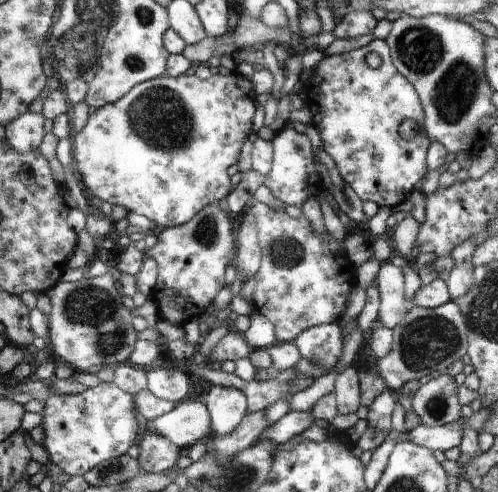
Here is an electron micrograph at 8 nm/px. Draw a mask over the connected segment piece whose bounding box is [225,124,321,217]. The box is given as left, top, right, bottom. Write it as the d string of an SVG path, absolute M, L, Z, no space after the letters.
M287 124L282 130L279 130L274 139L271 140L274 152L272 160L272 170L269 174L262 175L257 171L250 169L242 173L242 180L236 186L236 190L228 195L227 208L232 210L236 216L242 216L246 207L252 200L252 195L259 186L268 186L270 192L281 200L286 206L298 206L301 208L304 202L317 199L320 196L320 182L316 176L316 164L314 164L314 154L310 148L310 140L300 133L290 124Z

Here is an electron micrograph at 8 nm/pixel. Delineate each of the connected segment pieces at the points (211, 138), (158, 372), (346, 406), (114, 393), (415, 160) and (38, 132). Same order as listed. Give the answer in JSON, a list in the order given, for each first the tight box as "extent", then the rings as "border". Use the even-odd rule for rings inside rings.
[{"extent":[72,71,256,228],"border":[[[233,71],[229,75],[220,75],[218,73],[215,78],[200,79],[196,75],[180,75],[178,78],[172,78],[167,74],[141,82],[134,86],[126,96],[120,98],[119,101],[102,106],[88,117],[87,124],[77,133],[73,133],[72,156],[73,167],[80,178],[81,187],[90,190],[94,194],[96,200],[106,201],[111,205],[120,205],[127,209],[127,212],[136,212],[146,216],[148,220],[156,222],[162,228],[179,227],[190,221],[196,213],[199,213],[204,206],[214,204],[216,200],[222,200],[228,192],[230,192],[230,180],[228,180],[228,166],[238,162],[238,154],[242,144],[246,142],[246,136],[252,130],[252,118],[256,112],[256,92],[252,88],[252,82],[246,78],[246,86],[244,86],[244,78],[240,73]]]},{"extent":[146,368,190,403],"border":[[[156,368],[146,373],[147,389],[162,400],[179,403],[185,401],[190,378],[176,368]]]},{"extent":[333,366,361,414],"border":[[[348,366],[346,370],[342,370],[338,374],[338,378],[334,382],[333,393],[336,396],[340,414],[356,413],[361,405],[358,372],[357,366]]]},{"extent":[43,381,136,476],"border":[[[102,381],[80,394],[50,396],[44,404],[43,447],[50,462],[57,464],[68,476],[83,476],[111,458],[126,455],[136,440],[134,398],[114,382]]]},{"extent":[304,39,431,208],"border":[[[374,39],[369,44],[336,56],[325,56],[317,66],[313,67],[312,76],[304,82],[306,92],[305,106],[312,113],[312,125],[320,133],[320,144],[324,152],[334,160],[342,180],[352,187],[362,201],[372,200],[378,206],[392,208],[404,203],[414,190],[414,186],[426,174],[427,152],[431,139],[424,132],[424,112],[419,93],[400,74],[390,54],[388,43],[382,39]],[[366,54],[378,54],[382,64],[378,68],[370,68],[366,64]],[[406,120],[414,120],[420,125],[418,134],[406,140],[399,134],[399,126]]]},{"extent":[5,114,44,154],"border":[[[20,114],[14,121],[8,122],[5,126],[5,138],[17,151],[22,154],[39,150],[38,146],[43,142],[44,137],[43,114]]]}]

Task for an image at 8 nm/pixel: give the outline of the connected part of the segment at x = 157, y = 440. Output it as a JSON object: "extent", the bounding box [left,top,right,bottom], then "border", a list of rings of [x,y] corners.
{"extent":[138,426,178,473],"border":[[[147,426],[142,434],[139,446],[138,462],[142,473],[166,472],[177,464],[178,446],[162,434],[154,432],[154,428]]]}

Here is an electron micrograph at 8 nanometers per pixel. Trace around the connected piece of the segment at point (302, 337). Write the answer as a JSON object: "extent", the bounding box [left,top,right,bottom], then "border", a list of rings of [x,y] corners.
{"extent":[294,322,343,371],"border":[[[338,322],[316,325],[300,333],[294,344],[301,358],[330,371],[334,369],[343,351],[343,331]]]}

